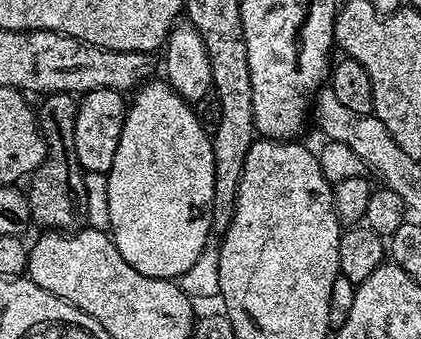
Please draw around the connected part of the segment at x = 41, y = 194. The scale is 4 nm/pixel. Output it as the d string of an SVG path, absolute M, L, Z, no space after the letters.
M50 93L41 101L44 102L36 109L36 122L44 134L44 162L32 172L26 185L32 219L44 231L79 231L85 228L86 218L82 173L76 163L74 147L74 119L78 101L71 93Z

